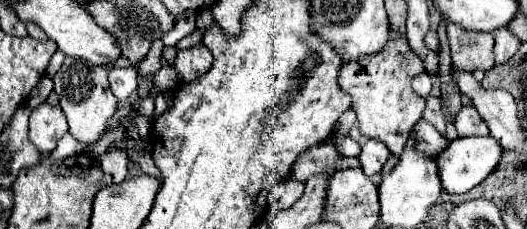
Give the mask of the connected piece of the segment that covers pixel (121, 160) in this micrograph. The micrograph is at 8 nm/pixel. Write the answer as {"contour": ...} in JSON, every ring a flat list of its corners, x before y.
{"contour":[[111,150,101,158,103,172,109,172,113,176,113,182,121,182,121,178,127,178,127,164,129,154,125,150]]}

